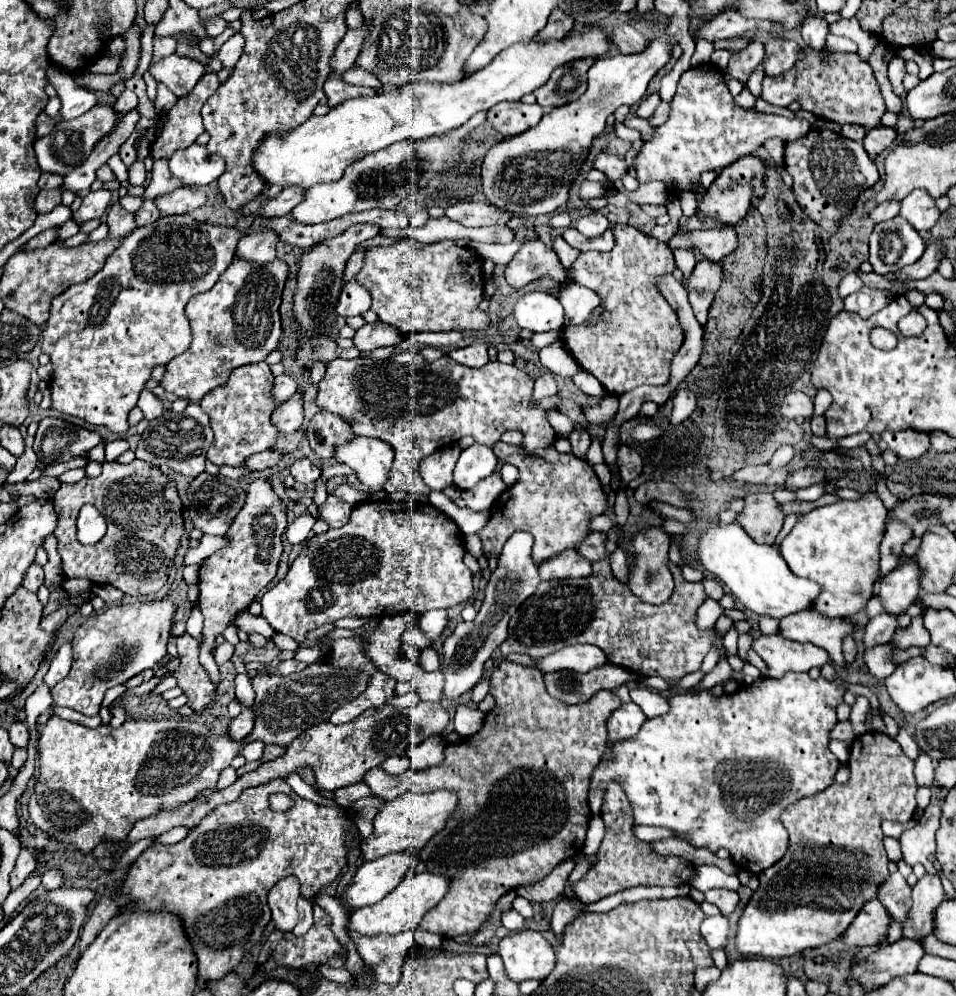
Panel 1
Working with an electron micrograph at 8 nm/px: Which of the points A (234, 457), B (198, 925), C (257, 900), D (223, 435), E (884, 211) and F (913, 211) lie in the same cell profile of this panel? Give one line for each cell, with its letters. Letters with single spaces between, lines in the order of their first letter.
A D
B C
E
F

